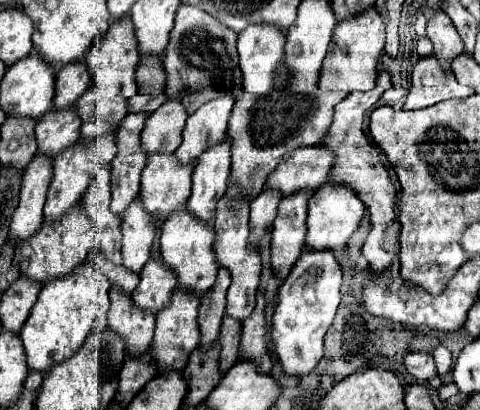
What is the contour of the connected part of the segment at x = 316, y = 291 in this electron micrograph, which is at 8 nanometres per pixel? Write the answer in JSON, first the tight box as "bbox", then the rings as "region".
{"bbox":[272,250,342,378],"region":[[[302,250],[298,262],[294,262],[280,288],[278,306],[272,316],[274,352],[284,366],[284,372],[302,378],[320,362],[324,352],[324,334],[340,304],[340,282],[342,270],[332,250]]]}

